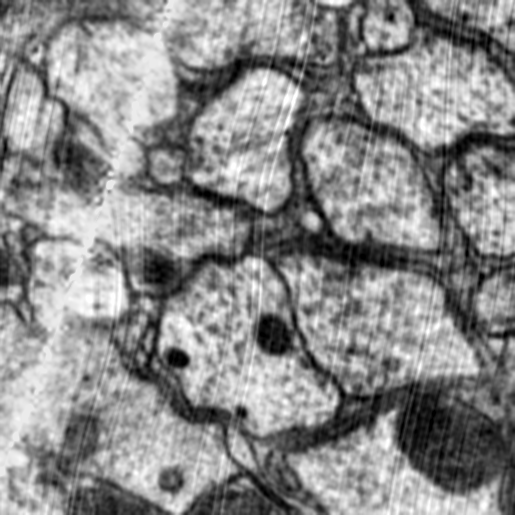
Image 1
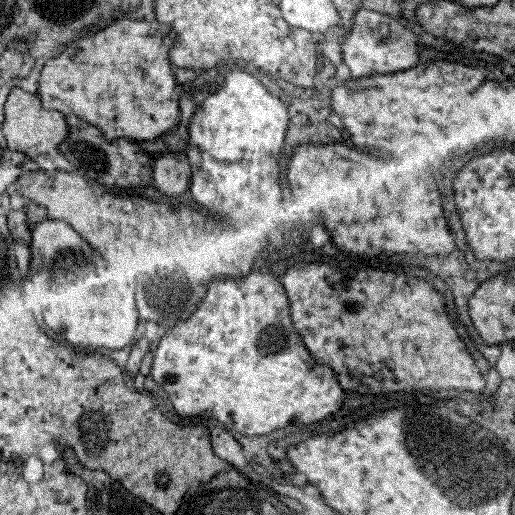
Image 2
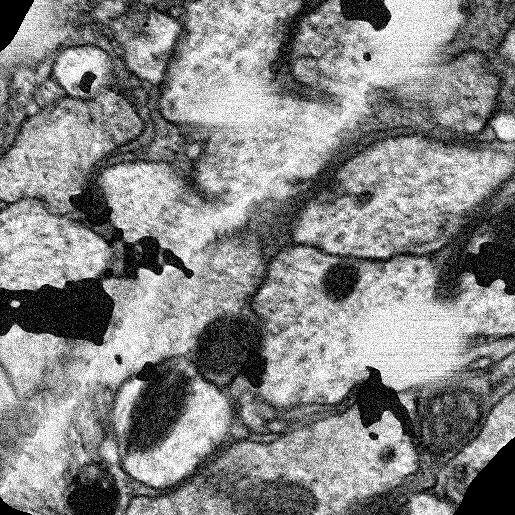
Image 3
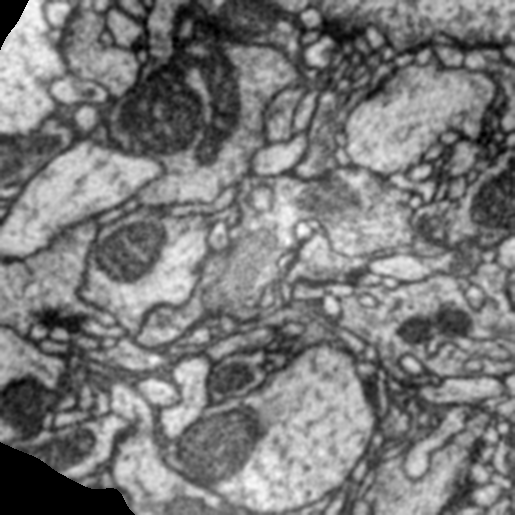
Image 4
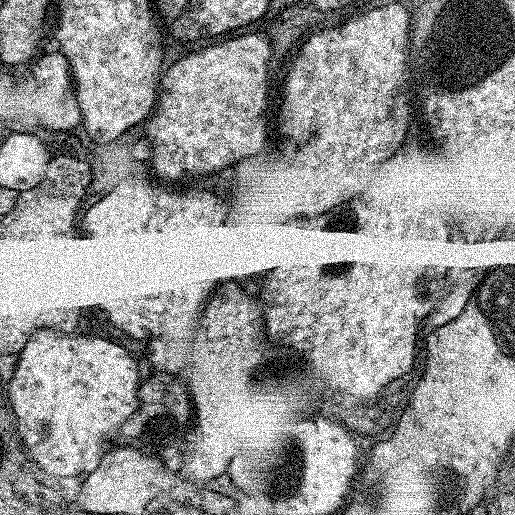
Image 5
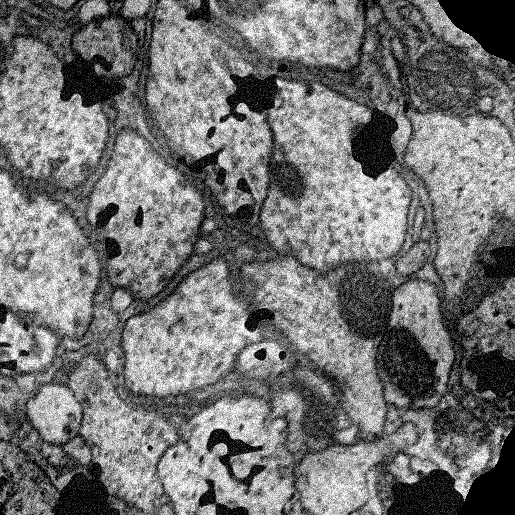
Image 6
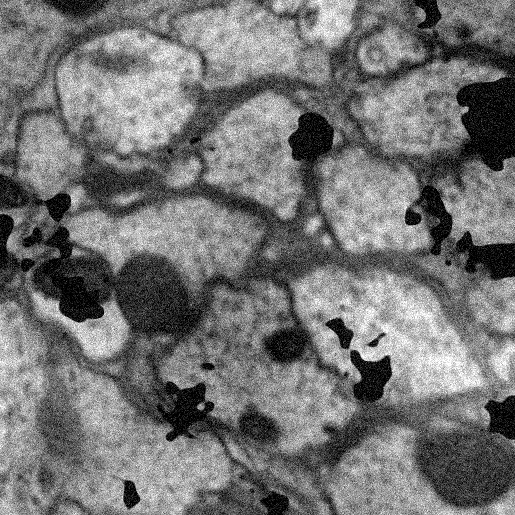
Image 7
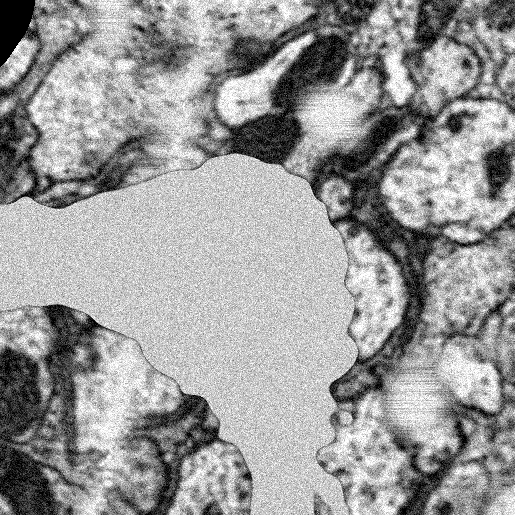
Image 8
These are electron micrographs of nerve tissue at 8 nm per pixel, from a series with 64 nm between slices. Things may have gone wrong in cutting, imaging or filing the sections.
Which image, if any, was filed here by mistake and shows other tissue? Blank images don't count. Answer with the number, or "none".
4

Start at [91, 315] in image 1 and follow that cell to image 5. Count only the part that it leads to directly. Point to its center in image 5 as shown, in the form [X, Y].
[294, 470]

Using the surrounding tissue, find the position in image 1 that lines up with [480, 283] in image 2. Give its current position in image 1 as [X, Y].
[486, 278]

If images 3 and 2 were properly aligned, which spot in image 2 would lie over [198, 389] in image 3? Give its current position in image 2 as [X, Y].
[126, 300]

